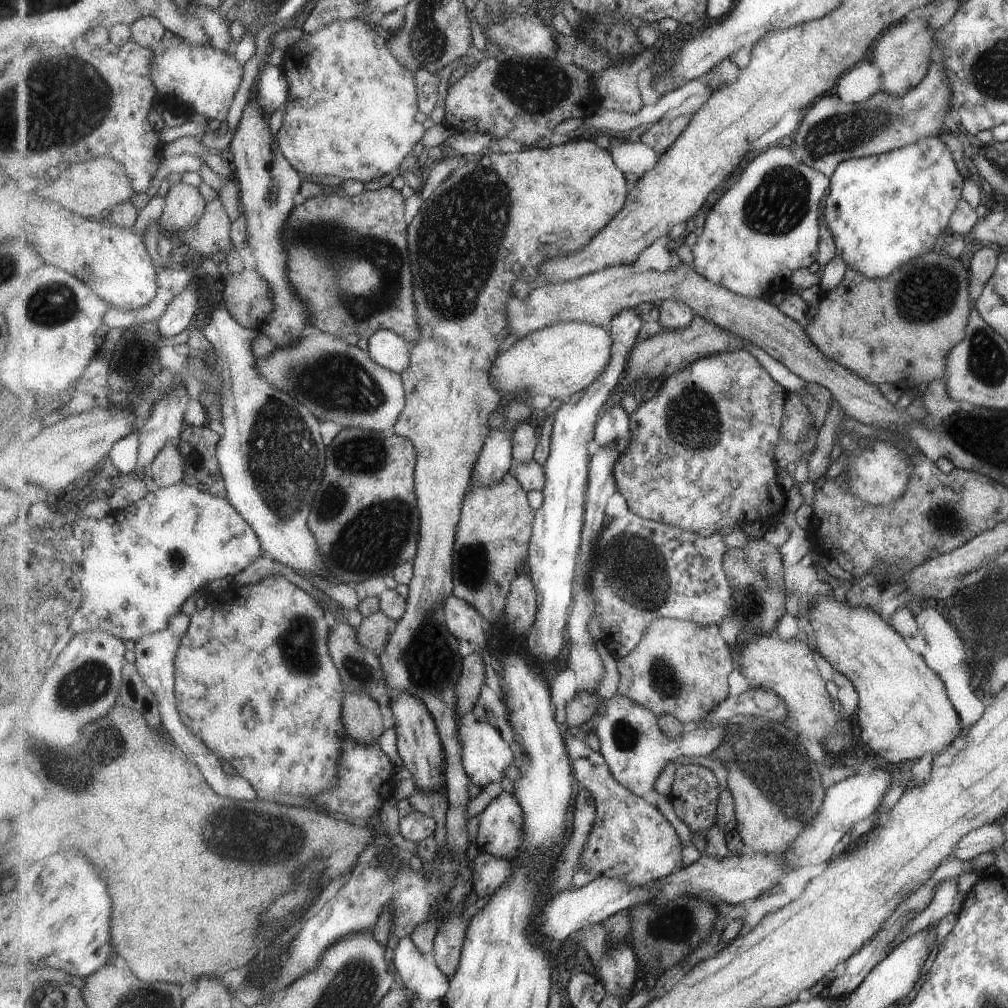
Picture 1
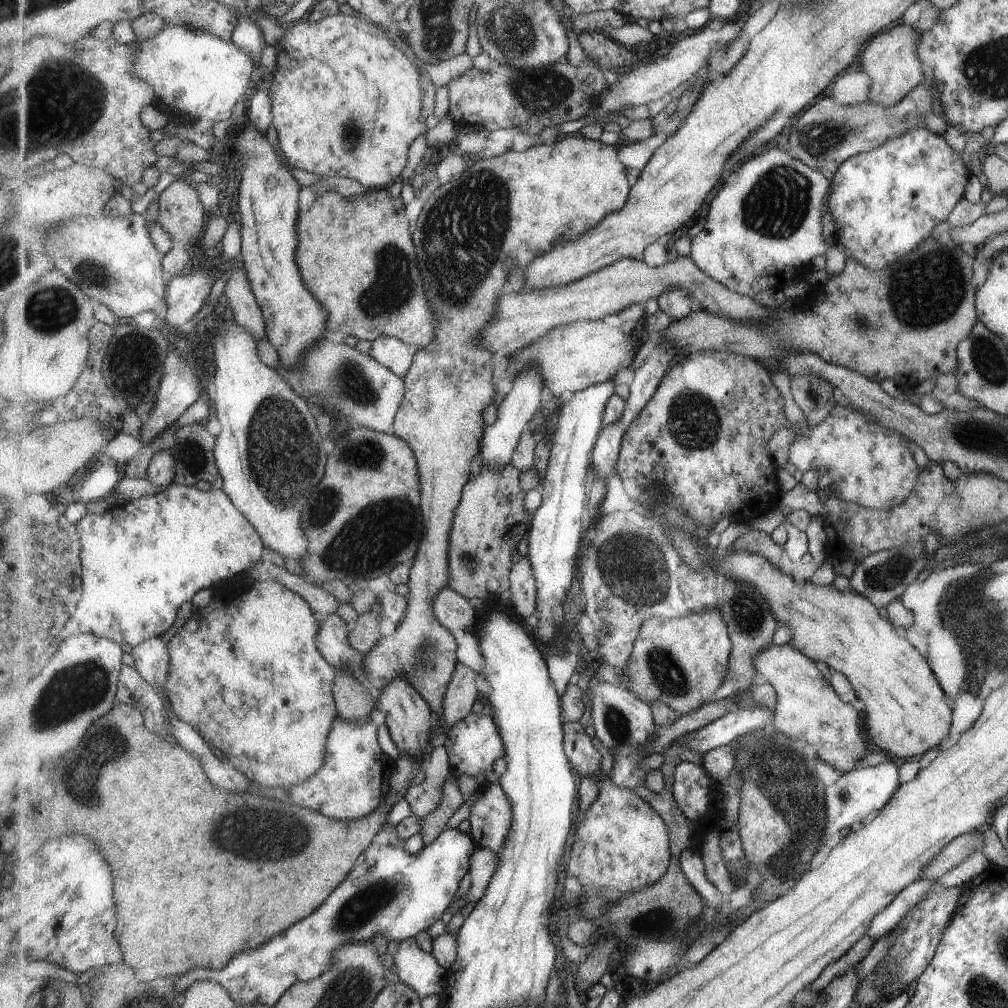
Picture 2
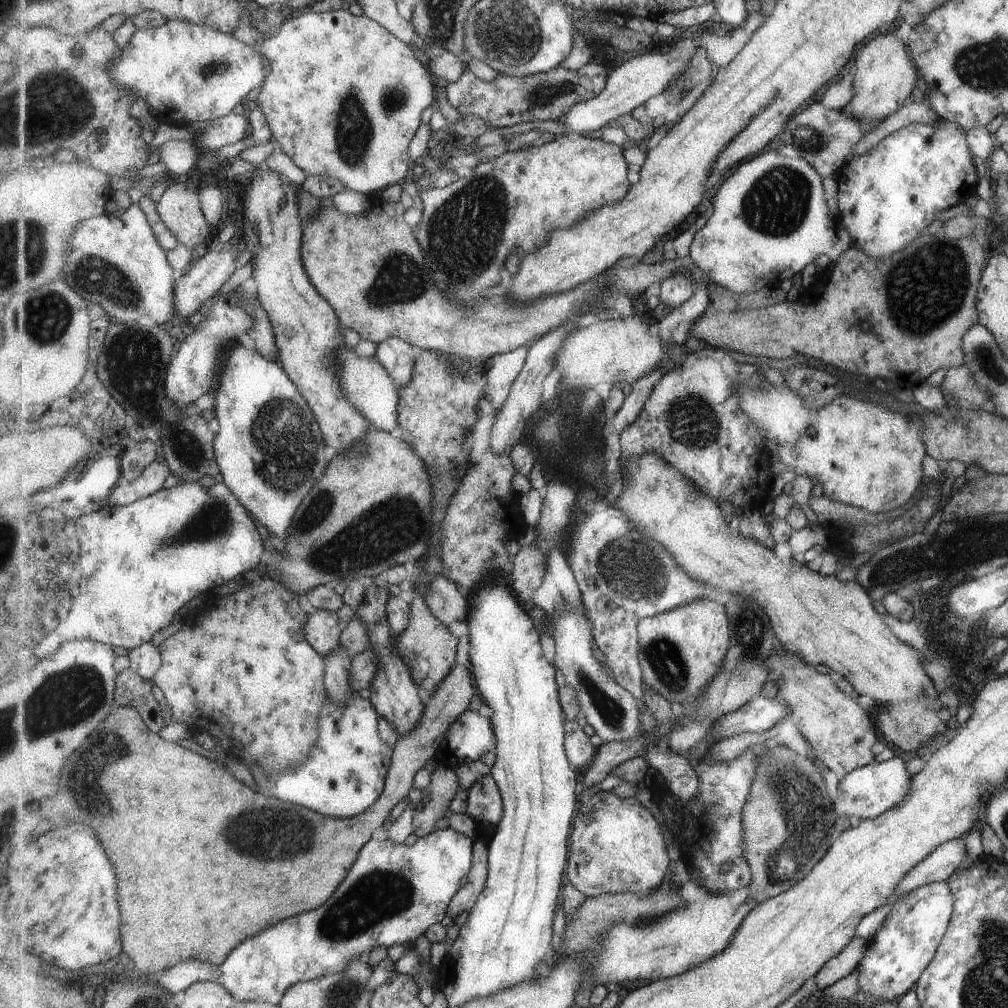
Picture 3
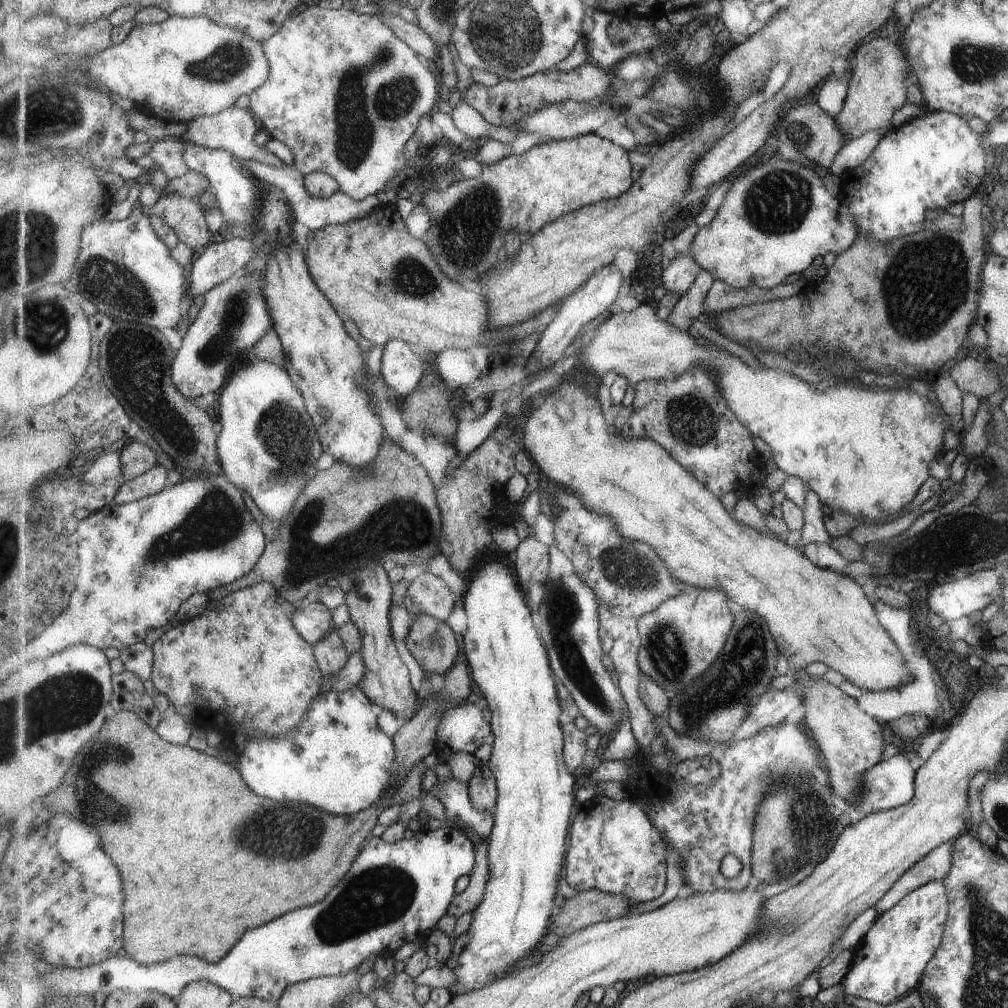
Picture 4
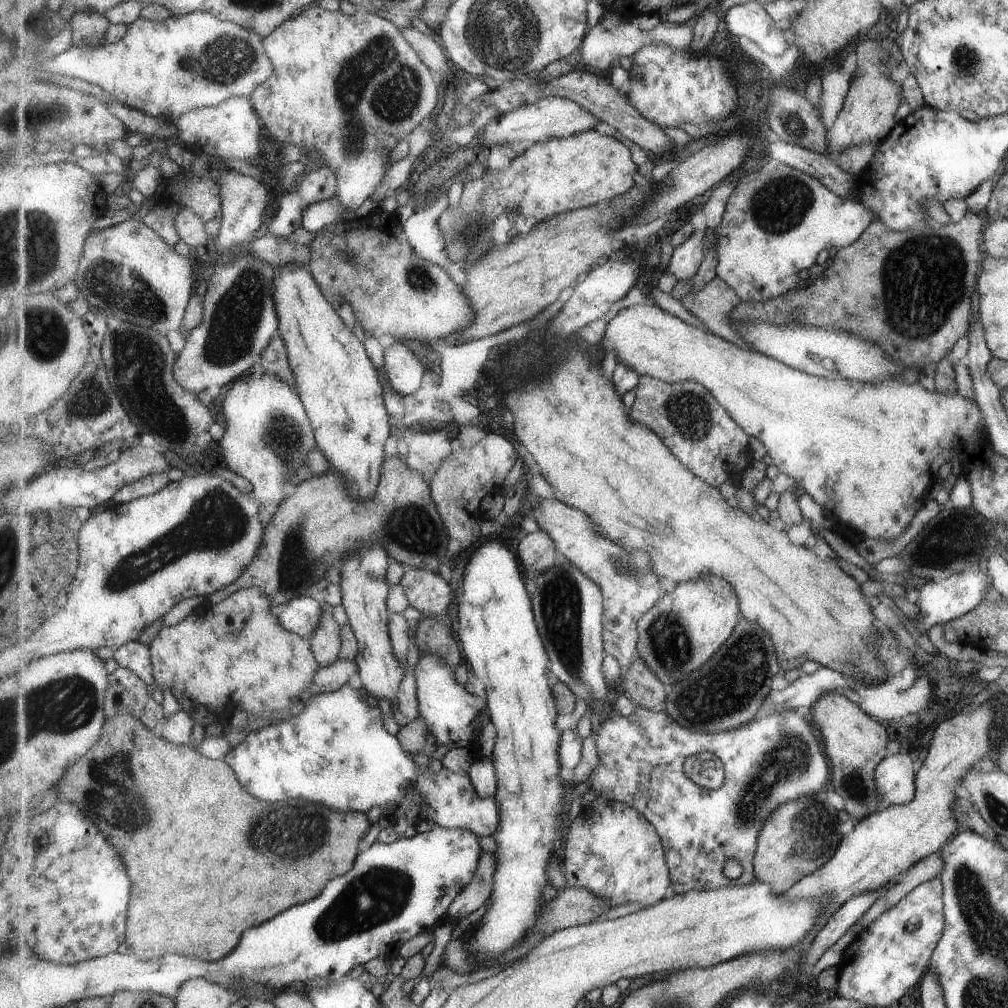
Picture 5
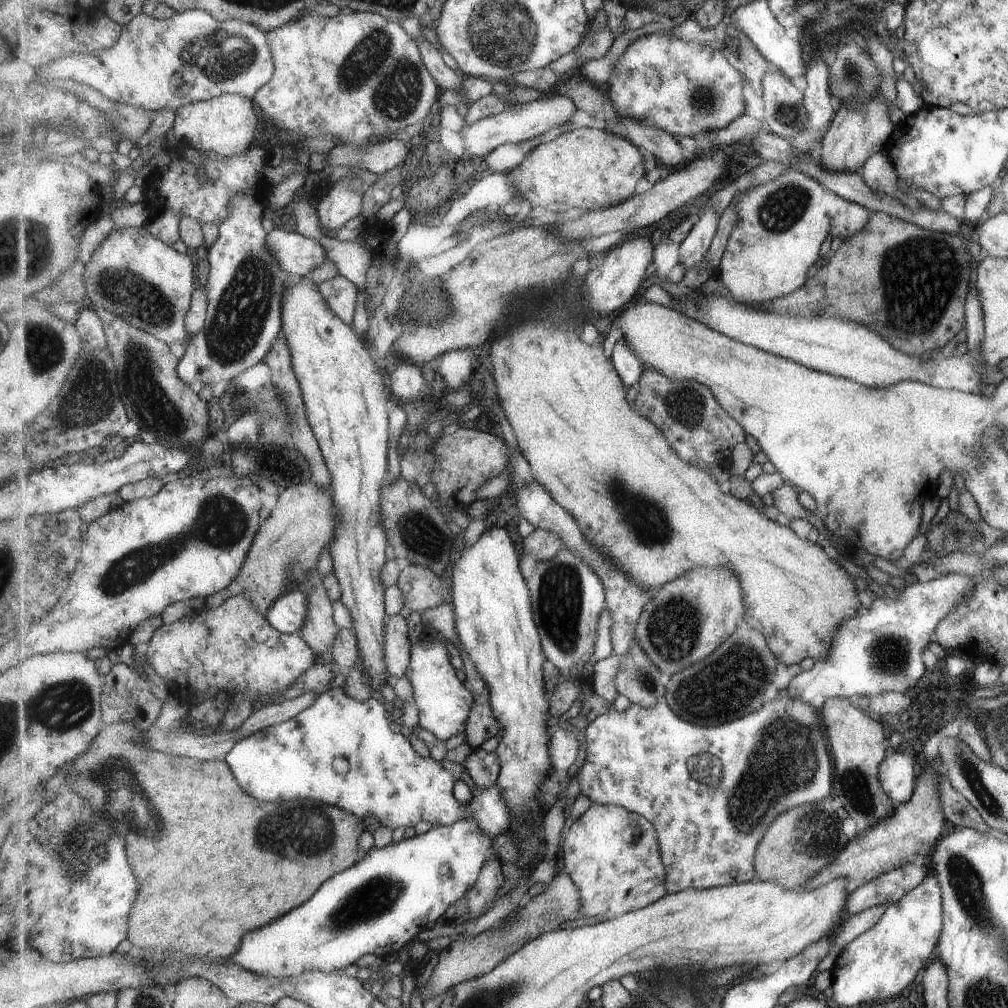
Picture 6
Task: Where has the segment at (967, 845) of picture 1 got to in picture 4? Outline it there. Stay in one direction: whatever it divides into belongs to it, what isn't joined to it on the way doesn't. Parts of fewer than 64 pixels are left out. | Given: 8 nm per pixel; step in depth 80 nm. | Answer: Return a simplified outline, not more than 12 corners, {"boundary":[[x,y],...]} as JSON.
{"boundary":[[954,839],[909,867],[874,904],[877,914],[929,881],[942,880],[952,865]]}

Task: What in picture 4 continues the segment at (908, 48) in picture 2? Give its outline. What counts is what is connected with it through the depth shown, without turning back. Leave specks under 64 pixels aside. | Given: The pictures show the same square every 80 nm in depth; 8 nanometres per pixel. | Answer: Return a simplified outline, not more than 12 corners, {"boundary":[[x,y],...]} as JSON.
{"boundary":[[894,38],[860,44],[834,118],[851,139],[882,136],[907,102]]}

